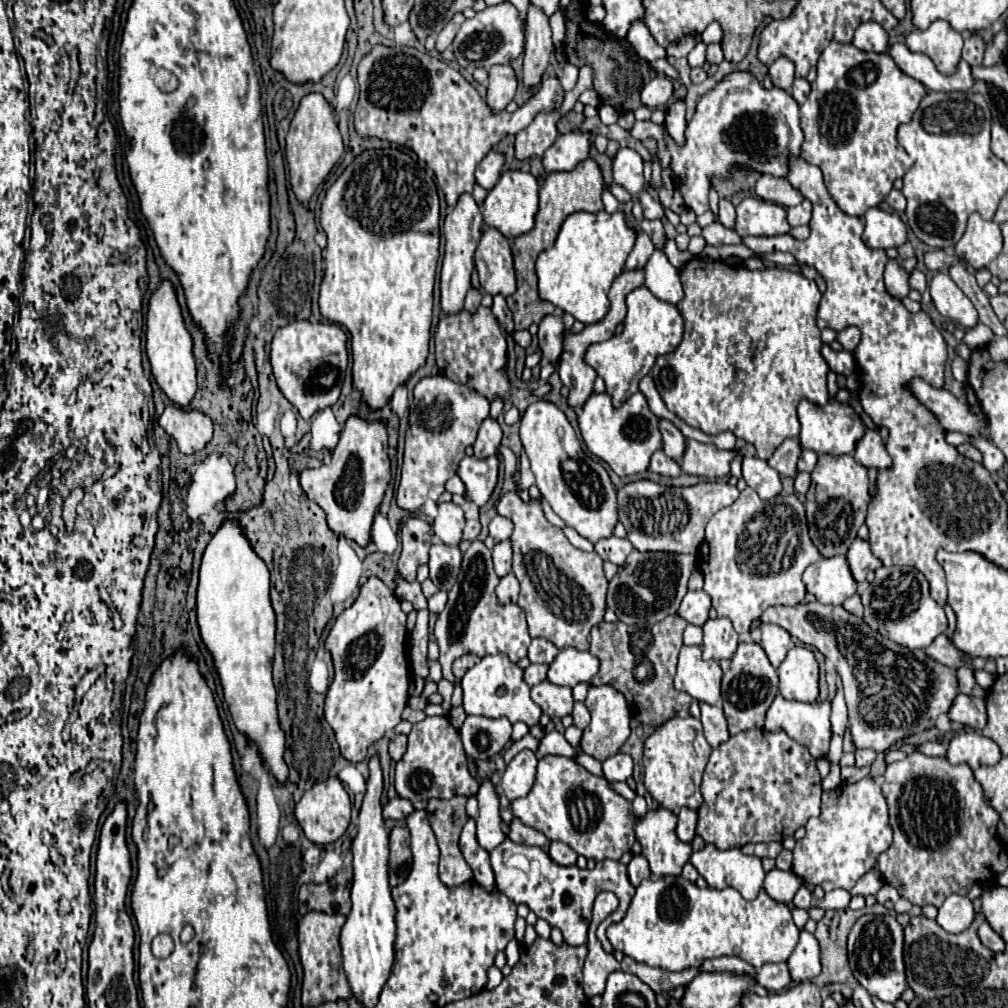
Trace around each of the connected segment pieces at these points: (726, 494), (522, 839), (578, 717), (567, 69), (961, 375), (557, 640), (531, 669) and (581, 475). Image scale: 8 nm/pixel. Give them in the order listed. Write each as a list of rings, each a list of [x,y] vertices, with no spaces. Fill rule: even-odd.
[[[635,480],[621,488],[617,488],[617,516],[619,522],[627,530],[627,538],[639,552],[673,552],[673,554],[697,554],[699,544],[703,542],[703,532],[709,522],[709,518],[733,504],[739,498],[737,486],[731,486],[727,482],[699,482],[695,486],[661,486],[651,480]]]
[[[513,816],[511,824],[509,824],[509,840],[517,842],[517,844],[531,844],[531,846],[539,846],[543,850],[547,850],[549,840],[545,838],[545,834],[541,834],[539,830],[525,826],[519,818]]]
[[[577,702],[575,704],[575,708],[573,708],[573,724],[577,726],[577,728],[587,728],[587,724],[589,724],[589,710],[585,708],[585,704],[583,702]]]
[[[565,60],[565,64],[563,64],[563,72],[561,72],[561,76],[559,76],[559,78],[561,78],[561,84],[563,84],[565,90],[573,90],[573,88],[575,88],[575,84],[577,84],[577,72],[579,72],[579,68]]]
[[[956,357],[953,360],[951,364],[951,370],[954,378],[957,381],[961,383],[967,382],[968,365],[962,358]]]
[[[507,492],[497,504],[497,514],[515,524],[511,534],[513,574],[521,582],[517,604],[525,610],[531,638],[545,638],[557,648],[573,646],[587,650],[587,636],[591,628],[603,620],[607,608],[607,578],[603,574],[601,556],[575,548],[561,528],[547,522],[541,502],[535,498],[523,502],[517,492]]]
[[[529,664],[525,668],[525,682],[529,686],[535,686],[547,678],[547,664]]]
[[[537,400],[529,404],[521,418],[521,444],[529,456],[531,472],[535,474],[535,484],[541,490],[543,498],[549,502],[549,506],[555,510],[559,518],[565,520],[567,526],[575,528],[583,538],[595,544],[595,540],[609,538],[613,534],[613,526],[617,522],[615,516],[615,486],[611,484],[605,468],[597,462],[593,462],[583,450],[575,436],[575,430],[571,428],[567,416],[551,402]],[[577,460],[581,466],[565,466],[563,462]],[[579,484],[591,484],[601,486],[601,502],[597,508],[591,508],[583,502],[579,494]]]

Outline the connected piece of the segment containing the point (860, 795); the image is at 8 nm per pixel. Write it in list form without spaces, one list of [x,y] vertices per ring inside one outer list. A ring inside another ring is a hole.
[[[867,776],[857,784],[841,784],[831,792],[823,792],[821,814],[811,818],[805,830],[805,838],[793,850],[793,870],[825,892],[833,888],[851,890],[877,864],[877,856],[891,846],[891,828],[881,786]]]

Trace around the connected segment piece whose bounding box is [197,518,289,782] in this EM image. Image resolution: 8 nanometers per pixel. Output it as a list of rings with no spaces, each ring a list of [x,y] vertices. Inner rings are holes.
[[[223,520],[219,530],[213,534],[211,542],[205,548],[201,572],[199,572],[199,588],[197,588],[197,622],[201,630],[201,638],[213,654],[225,700],[229,704],[231,716],[239,732],[243,732],[251,742],[259,746],[259,754],[263,756],[271,776],[279,782],[287,780],[287,764],[283,762],[285,752],[285,734],[279,728],[277,720],[277,704],[275,704],[275,686],[271,680],[271,664],[273,664],[273,650],[275,650],[275,612],[271,606],[269,596],[269,568],[253,550],[249,538],[245,536],[243,528],[235,520]]]

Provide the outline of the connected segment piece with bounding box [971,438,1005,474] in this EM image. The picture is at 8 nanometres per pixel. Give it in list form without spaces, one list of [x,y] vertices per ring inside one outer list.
[[[971,438],[971,442],[981,450],[981,454],[983,454],[983,466],[985,466],[991,474],[997,474],[997,472],[1005,466],[1005,456],[1003,456],[1003,452],[1001,452],[991,440]]]

